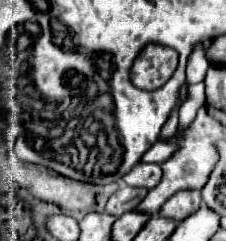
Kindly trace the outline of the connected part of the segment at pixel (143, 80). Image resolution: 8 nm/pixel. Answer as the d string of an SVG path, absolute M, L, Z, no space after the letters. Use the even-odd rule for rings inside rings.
M148 44L136 58L130 78L132 84L142 90L156 90L172 76L178 64L178 52L166 46Z

